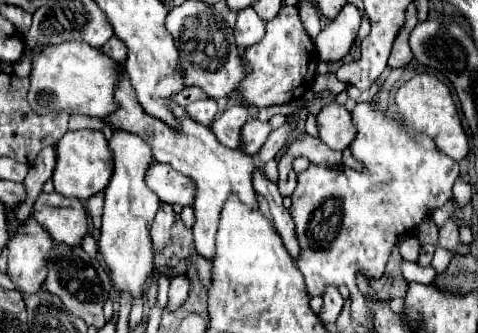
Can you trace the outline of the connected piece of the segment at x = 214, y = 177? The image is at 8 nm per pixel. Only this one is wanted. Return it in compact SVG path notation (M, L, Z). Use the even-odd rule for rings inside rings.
M119 72L119 84L115 90L115 102L117 102L117 110L111 112L107 116L107 122L111 128L123 128L123 132L131 132L141 136L151 148L153 148L153 156L157 162L169 164L173 166L177 172L185 174L187 178L191 178L195 182L195 202L193 202L193 210L195 210L195 224L193 224L193 238L195 238L195 248L197 252L207 258L213 260L215 256L215 232L219 226L219 216L223 210L223 204L227 202L229 196L237 196L247 208L251 210L259 210L259 202L257 202L257 194L253 190L251 184L251 174L255 172L255 162L251 156L243 154L241 150L229 150L225 146L221 146L211 128L193 122L185 108L171 102L171 112L175 112L175 118L179 120L179 128L171 128L167 124L163 124L163 120L153 118L149 114L143 112L143 108L139 106L135 92L125 76L125 72Z

